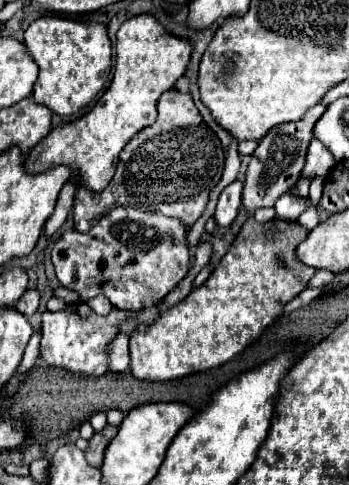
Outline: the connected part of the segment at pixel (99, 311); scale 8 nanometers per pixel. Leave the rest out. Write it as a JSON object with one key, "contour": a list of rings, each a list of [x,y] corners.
{"contour":[[[104,295],[88,299],[86,305],[92,307],[92,311],[94,311],[96,315],[108,315],[108,299],[104,299]]]}

